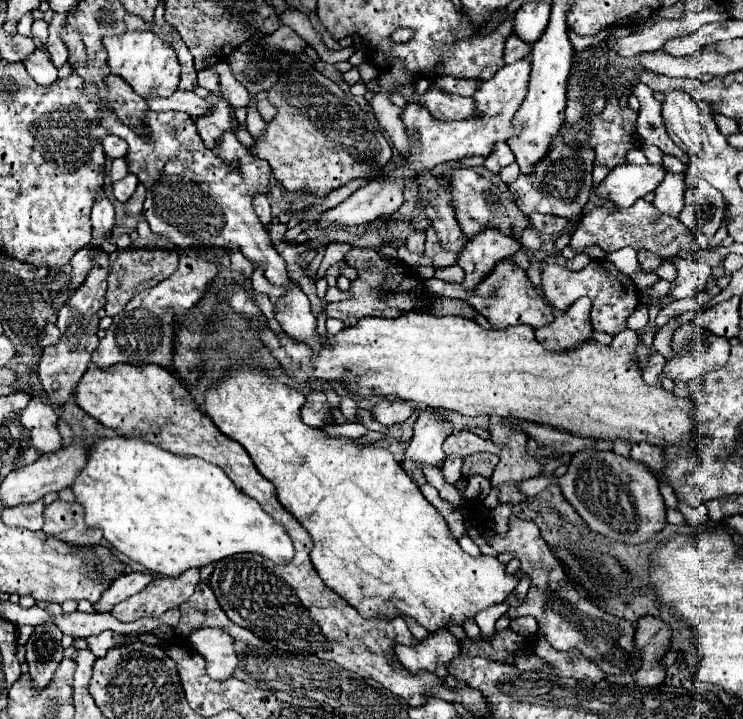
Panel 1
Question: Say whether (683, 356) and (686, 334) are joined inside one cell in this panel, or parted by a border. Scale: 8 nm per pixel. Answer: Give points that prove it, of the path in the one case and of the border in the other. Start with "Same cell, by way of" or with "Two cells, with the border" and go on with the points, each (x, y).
Same cell, by way of (685, 345)

